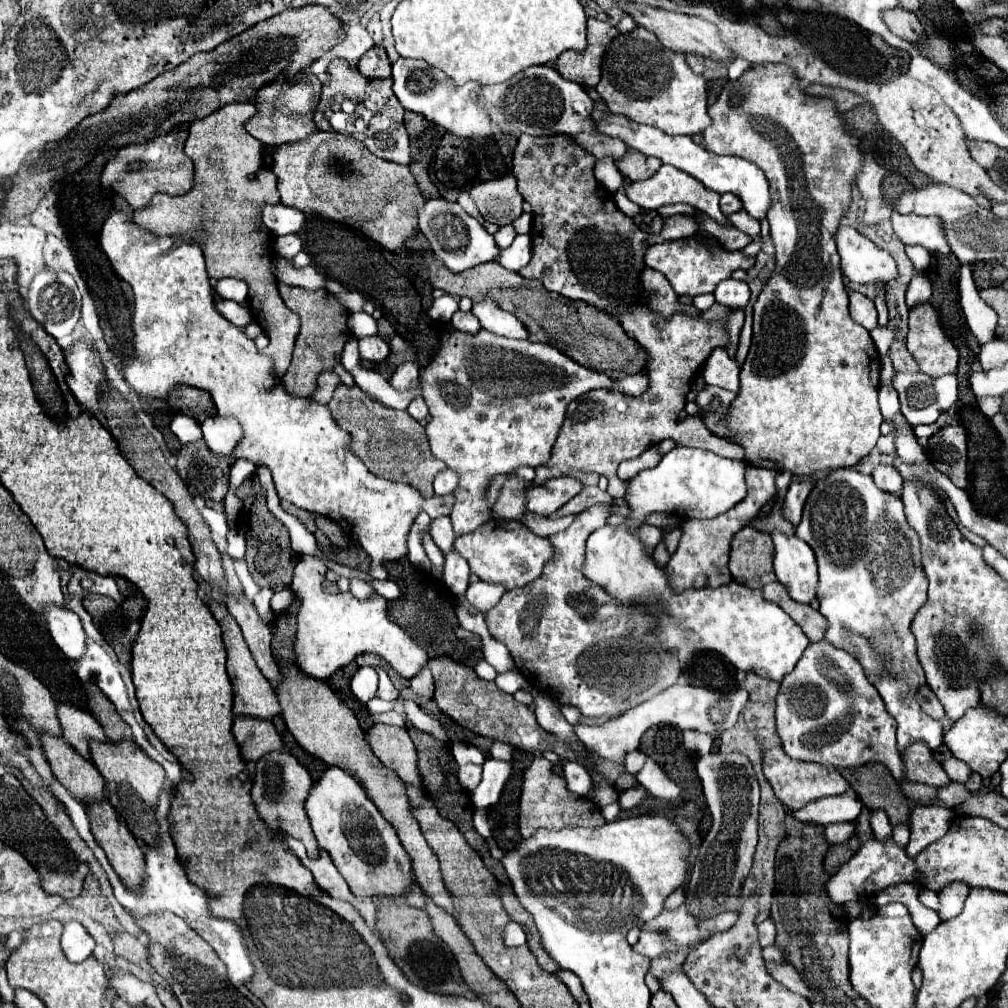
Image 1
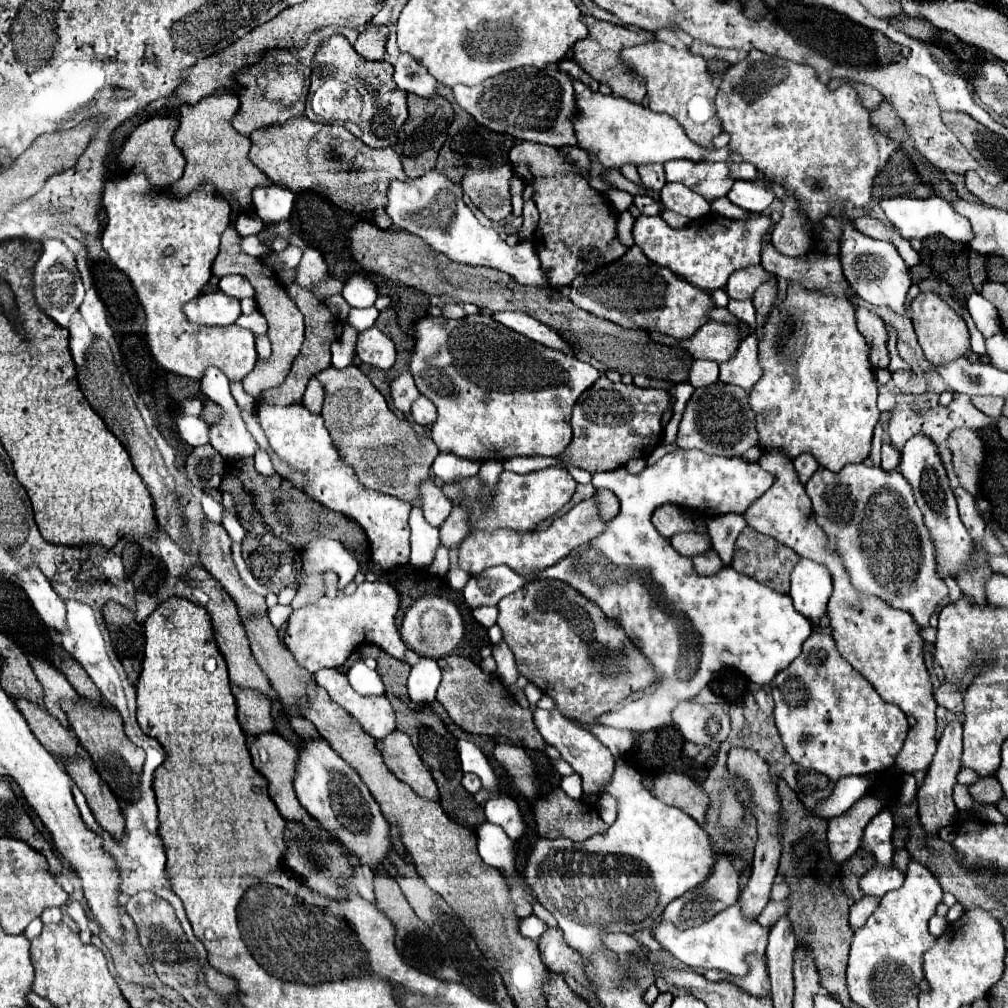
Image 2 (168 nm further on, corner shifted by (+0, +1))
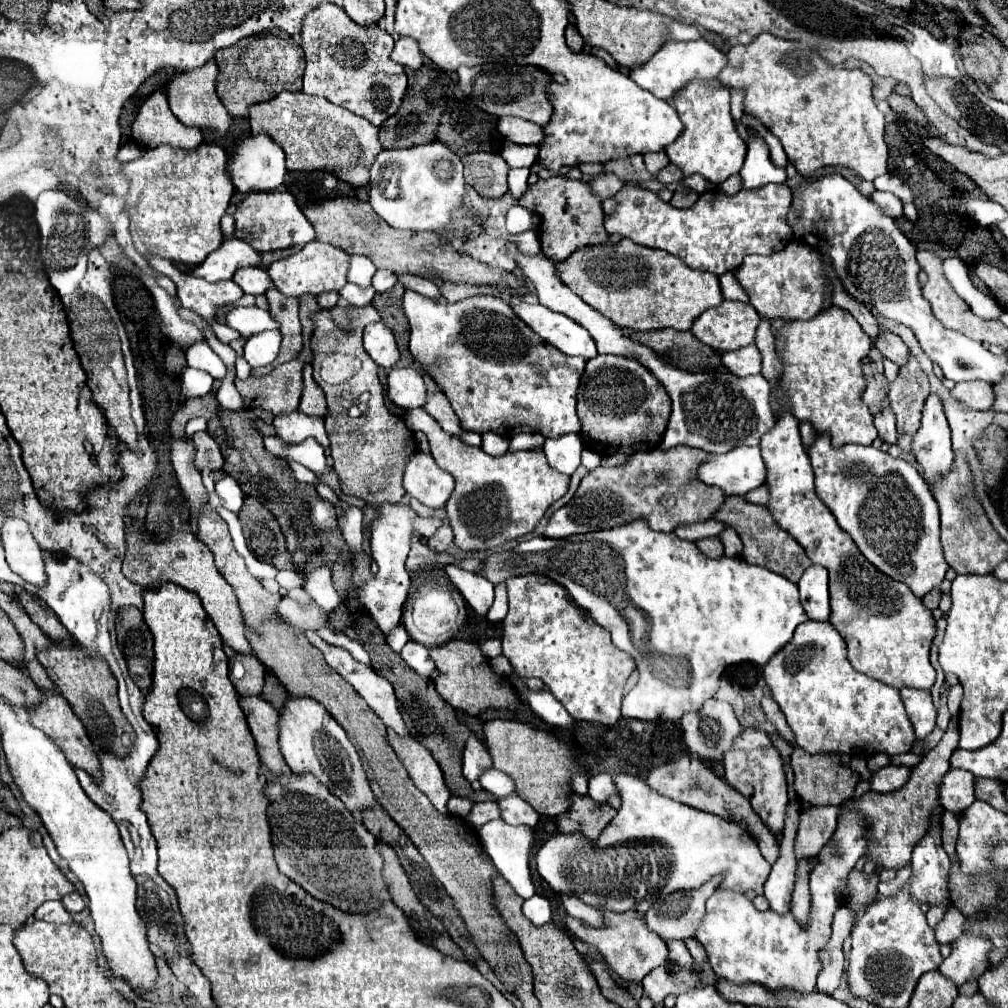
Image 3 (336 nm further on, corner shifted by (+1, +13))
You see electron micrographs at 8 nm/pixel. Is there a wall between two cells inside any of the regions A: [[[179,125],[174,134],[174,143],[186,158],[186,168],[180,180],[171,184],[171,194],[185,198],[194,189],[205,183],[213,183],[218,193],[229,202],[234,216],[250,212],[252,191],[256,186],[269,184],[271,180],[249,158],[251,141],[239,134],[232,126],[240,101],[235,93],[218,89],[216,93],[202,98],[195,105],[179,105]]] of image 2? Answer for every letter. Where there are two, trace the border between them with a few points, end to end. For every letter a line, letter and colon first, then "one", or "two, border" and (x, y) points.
A: one

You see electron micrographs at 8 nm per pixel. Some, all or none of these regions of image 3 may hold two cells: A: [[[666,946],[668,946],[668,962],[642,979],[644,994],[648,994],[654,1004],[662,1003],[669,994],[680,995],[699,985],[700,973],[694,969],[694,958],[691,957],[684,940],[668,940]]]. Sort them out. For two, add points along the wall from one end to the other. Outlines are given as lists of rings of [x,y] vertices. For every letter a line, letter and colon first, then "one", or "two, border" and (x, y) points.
A: one

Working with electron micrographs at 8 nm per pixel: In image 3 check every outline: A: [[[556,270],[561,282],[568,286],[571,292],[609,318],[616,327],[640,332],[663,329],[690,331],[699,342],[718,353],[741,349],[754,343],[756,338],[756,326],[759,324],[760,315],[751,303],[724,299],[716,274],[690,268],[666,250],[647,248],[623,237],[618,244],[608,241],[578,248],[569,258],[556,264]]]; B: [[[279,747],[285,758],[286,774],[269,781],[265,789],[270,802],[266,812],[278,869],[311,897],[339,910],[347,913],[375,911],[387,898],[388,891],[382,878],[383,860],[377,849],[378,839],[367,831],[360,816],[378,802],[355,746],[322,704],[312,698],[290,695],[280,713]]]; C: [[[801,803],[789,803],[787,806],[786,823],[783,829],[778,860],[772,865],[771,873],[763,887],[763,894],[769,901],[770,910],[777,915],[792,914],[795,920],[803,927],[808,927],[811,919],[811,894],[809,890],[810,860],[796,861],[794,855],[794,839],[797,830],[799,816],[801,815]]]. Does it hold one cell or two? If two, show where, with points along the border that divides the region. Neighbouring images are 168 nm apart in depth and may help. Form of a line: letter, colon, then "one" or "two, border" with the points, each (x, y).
A: two, border (724, 299), (715, 307), (709, 307), (703, 311), (692, 322), (690, 330)
B: two, border (287, 767), (292, 773), (297, 775), (311, 774), (347, 809), (359, 817)
C: two, border (798, 861), (795, 869), (790, 912)

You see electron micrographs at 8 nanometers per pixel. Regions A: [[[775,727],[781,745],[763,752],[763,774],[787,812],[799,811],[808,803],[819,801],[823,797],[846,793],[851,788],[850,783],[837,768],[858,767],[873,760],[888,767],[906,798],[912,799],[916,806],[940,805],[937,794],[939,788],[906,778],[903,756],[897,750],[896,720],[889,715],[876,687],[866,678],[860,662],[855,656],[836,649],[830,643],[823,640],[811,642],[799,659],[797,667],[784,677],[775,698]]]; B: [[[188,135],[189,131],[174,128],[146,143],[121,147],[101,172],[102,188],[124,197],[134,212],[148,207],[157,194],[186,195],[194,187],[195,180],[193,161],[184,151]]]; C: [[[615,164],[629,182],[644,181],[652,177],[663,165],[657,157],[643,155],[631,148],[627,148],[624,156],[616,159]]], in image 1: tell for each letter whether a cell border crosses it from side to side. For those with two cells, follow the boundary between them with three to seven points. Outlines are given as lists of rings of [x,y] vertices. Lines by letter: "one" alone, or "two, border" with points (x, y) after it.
A: two, border (781, 745), (783, 750), (793, 758), (821, 762), (824, 765), (831, 765), (836, 768)
B: one
C: one

